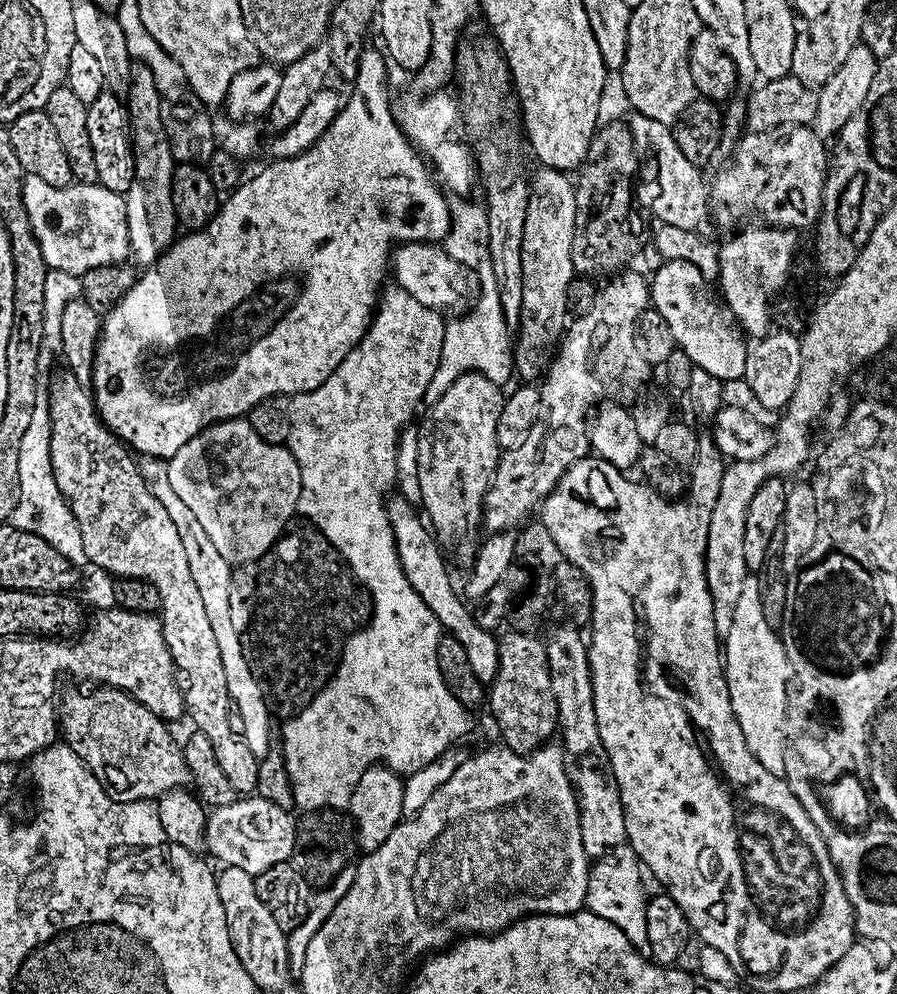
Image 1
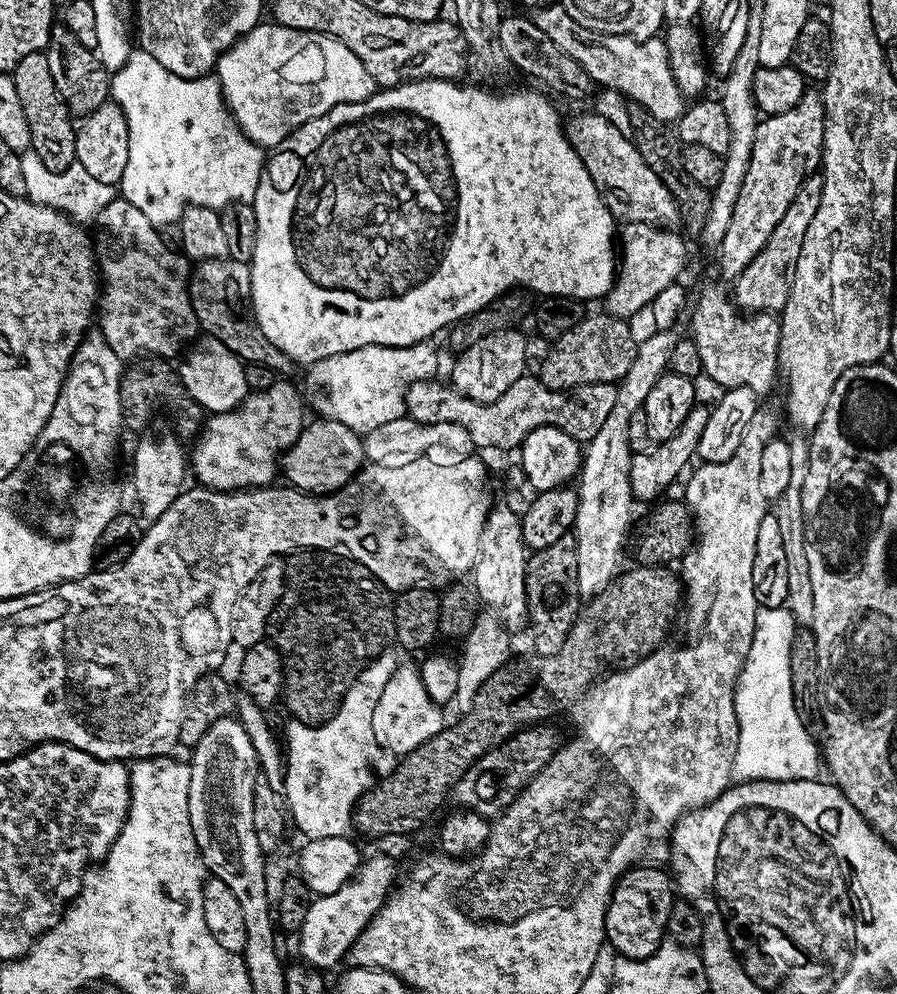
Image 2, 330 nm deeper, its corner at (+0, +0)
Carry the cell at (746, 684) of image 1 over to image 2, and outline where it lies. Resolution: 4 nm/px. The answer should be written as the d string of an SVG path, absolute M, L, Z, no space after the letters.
M787 607L782 608L760 608L756 613L756 629L754 630L754 638L750 646L750 654L744 660L744 668L740 672L740 677L736 679L736 693L734 694L734 706L736 707L736 717L738 718L738 750L734 754L734 766L732 767L733 777L737 781L745 780L814 780L821 775L822 772L822 752L818 747L817 741L806 730L806 726L802 722L802 718L798 718L798 710L794 702L794 694L792 693L792 671L790 670L790 662L792 661L792 644L796 641L798 625L796 619L788 611Z

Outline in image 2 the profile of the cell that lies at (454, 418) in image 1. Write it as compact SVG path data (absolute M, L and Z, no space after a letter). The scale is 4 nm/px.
M511 328L498 334L490 334L490 338L482 338L474 342L465 352L455 358L450 384L466 398L478 403L493 403L517 382L526 372L524 363L528 360L528 344L524 341L523 331Z

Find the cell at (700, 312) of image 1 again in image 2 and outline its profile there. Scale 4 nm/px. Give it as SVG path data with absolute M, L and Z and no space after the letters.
M409 80L395 88L378 90L369 100L340 104L298 126L267 157L256 197L250 202L257 216L257 240L250 263L251 309L264 337L282 350L293 365L311 366L334 354L371 344L405 348L419 340L431 341L435 332L443 333L449 326L487 308L493 300L517 286L529 293L537 292L540 298L569 296L591 302L607 296L615 284L618 256L612 253L612 235L615 232L617 235L618 221L605 206L586 166L582 166L582 158L574 154L565 121L560 121L560 112L552 105L553 97L532 88L516 88L513 92L495 96L487 92L487 87L463 88L462 85L454 80Z

